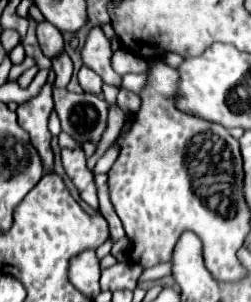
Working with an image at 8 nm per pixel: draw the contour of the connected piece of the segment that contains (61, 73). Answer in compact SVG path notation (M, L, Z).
M63 51L63 53L59 53L59 57L53 57L51 63L53 63L51 69L53 69L55 75L57 75L55 85L57 85L57 87L67 87L67 83L69 83L69 79L71 79L71 73L73 73L73 63L71 63L69 55Z

